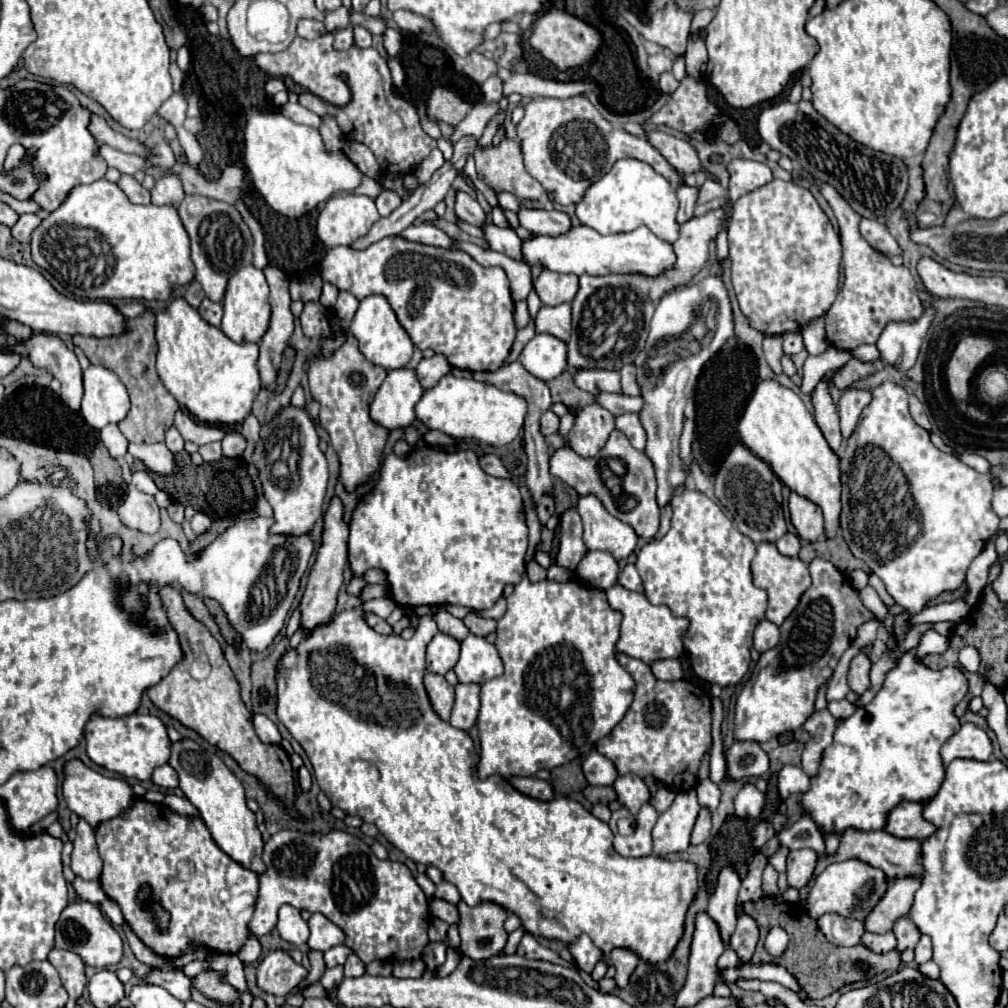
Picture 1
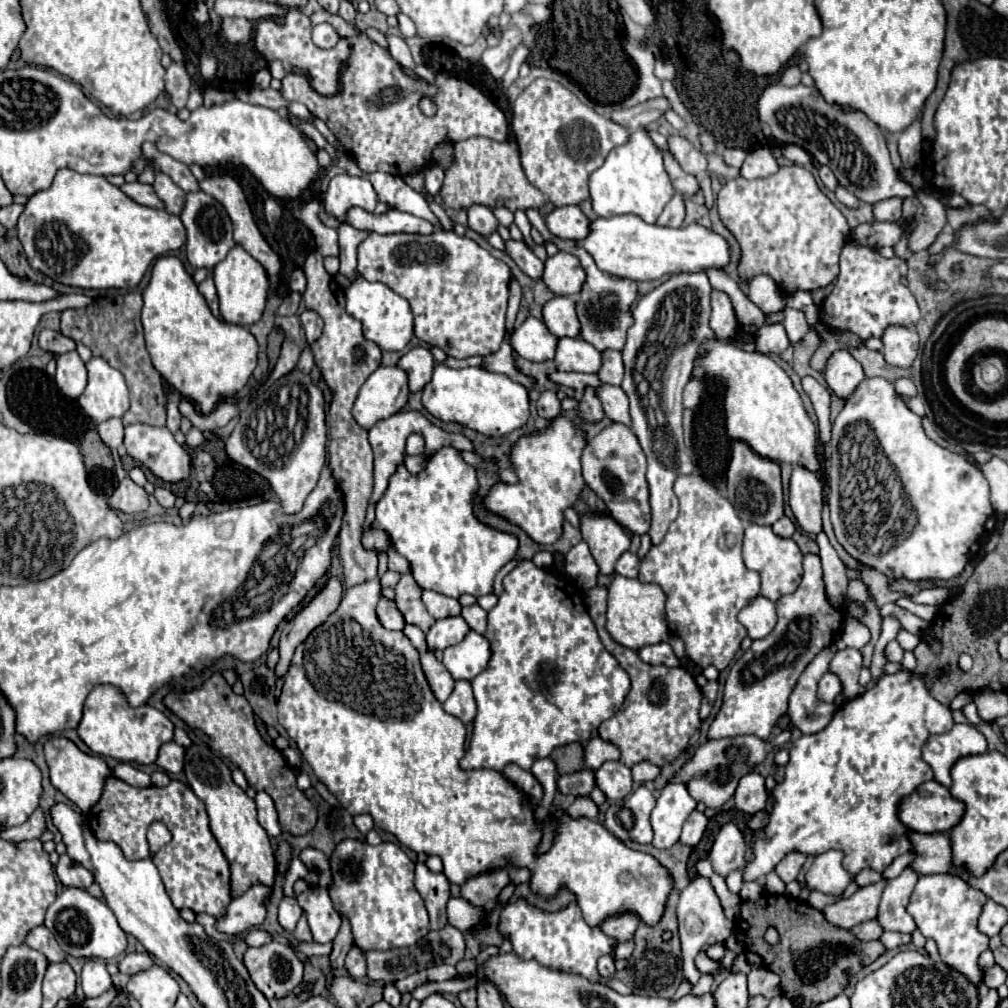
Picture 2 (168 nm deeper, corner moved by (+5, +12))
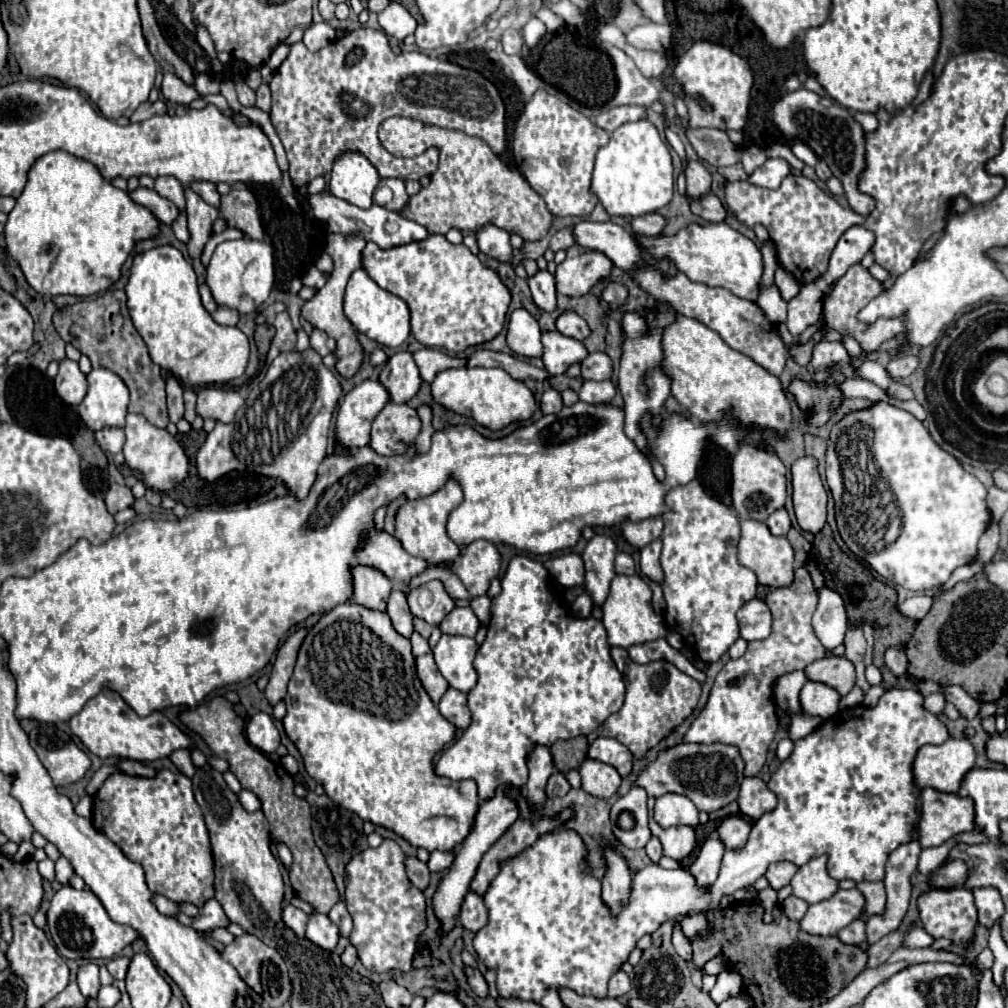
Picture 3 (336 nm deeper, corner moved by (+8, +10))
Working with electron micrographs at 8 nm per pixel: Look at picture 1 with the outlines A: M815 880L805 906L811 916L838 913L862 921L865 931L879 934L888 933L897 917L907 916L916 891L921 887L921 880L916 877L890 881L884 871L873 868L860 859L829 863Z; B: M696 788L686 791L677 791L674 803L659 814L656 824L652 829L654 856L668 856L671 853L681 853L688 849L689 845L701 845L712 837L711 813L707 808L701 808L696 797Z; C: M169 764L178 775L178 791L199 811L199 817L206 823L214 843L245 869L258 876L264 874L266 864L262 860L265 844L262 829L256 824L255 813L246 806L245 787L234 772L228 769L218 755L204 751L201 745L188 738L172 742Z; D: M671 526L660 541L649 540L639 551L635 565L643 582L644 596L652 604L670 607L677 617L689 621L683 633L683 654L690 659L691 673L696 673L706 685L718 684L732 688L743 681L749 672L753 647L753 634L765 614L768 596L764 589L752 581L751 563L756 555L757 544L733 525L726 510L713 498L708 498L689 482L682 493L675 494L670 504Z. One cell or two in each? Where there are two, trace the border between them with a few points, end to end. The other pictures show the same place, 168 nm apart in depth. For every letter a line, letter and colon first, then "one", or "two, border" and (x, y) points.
A: two, border (889, 880), (883, 894), (867, 913), (863, 921)
B: two, border (701, 808), (690, 833), (691, 843)
C: one
D: one

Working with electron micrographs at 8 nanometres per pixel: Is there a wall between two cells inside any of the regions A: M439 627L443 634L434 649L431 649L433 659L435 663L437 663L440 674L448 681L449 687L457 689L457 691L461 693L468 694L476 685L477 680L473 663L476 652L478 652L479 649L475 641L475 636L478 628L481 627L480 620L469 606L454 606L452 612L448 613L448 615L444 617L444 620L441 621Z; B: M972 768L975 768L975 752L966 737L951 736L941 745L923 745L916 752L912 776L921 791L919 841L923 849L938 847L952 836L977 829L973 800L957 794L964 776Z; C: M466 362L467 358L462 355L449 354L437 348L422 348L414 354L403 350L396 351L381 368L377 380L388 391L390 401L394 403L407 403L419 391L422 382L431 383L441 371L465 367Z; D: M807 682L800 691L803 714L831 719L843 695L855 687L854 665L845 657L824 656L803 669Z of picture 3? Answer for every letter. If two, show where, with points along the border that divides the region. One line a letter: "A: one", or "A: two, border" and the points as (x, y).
A: two, border (443, 634), (462, 634), (474, 638)
B: two, border (921, 792), (929, 786), (942, 792), (953, 792), (956, 794)
C: two, border (413, 354), (413, 360), (422, 381)
D: two, border (807, 681), (823, 682), (834, 688), (841, 695)

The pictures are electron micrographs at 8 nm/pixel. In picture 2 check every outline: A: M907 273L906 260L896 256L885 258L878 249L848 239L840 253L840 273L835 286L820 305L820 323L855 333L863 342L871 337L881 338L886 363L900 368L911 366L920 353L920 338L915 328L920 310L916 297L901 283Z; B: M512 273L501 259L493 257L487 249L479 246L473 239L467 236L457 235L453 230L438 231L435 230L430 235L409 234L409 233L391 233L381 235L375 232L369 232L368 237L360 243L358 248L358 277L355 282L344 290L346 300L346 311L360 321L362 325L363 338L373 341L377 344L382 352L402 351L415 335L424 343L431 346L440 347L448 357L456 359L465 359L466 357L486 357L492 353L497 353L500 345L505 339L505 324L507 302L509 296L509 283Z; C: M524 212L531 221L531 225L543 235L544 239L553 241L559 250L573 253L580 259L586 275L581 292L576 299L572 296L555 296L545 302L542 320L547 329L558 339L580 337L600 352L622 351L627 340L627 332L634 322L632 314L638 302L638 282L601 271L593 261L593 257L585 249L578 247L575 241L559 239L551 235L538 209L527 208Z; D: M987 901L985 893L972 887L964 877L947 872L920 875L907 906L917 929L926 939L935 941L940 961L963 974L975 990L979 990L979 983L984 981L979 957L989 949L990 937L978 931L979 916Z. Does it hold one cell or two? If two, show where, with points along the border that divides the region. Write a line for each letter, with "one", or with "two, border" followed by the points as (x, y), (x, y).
A: two, border (914, 327), (890, 324), (880, 337)
B: two, border (358, 276), (370, 281), (383, 282), (404, 298), (413, 315), (414, 334)
C: two, border (576, 298), (575, 313), (579, 324), (579, 336)
D: one

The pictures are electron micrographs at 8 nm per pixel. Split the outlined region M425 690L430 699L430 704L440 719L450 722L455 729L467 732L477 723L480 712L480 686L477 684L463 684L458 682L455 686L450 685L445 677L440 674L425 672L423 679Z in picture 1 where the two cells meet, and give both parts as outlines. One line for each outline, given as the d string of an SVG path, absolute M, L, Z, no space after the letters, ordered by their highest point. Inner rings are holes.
M427 671L423 682L432 708L440 719L449 722L455 701L455 686L450 685L443 675Z
M477 684L455 685L455 701L449 719L455 729L467 732L477 723L480 712L480 686Z

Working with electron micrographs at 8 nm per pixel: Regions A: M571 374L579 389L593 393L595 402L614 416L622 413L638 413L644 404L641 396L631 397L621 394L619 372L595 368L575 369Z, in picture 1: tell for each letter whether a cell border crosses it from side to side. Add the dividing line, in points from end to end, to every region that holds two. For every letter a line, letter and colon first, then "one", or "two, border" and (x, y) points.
A: two, border (593, 394), (600, 390), (618, 392), (620, 394)

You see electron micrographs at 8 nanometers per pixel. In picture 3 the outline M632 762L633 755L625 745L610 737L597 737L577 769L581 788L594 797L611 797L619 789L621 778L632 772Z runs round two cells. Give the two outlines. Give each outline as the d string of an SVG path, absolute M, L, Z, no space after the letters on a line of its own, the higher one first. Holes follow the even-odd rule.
M597 737L594 742L589 744L587 756L590 759L597 759L597 761L612 765L621 778L629 775L633 770L633 755L630 750L610 737Z
M586 756L578 767L582 789L594 797L608 798L614 795L621 784L621 775L612 765Z

